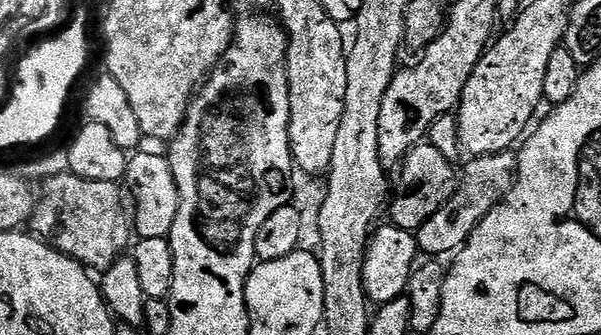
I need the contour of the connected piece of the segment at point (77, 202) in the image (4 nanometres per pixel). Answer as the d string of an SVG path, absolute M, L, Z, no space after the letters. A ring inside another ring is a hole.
M60 173L60 174L58 174L58 175L52 175L52 176L51 176L51 177L50 177L50 178L49 178L49 179L47 179L47 180L46 180L46 182L44 182L44 183L43 183L43 184L42 184L42 187L41 187L41 194L40 194L40 195L39 195L39 196L38 196L38 199L37 199L37 206L36 206L36 208L35 208L35 213L34 213L34 216L33 216L33 227L34 227L34 230L35 230L35 231L36 231L36 232L38 232L38 234L39 234L39 235L40 235L40 236L43 236L43 237L50 237L50 239L49 239L49 242L50 242L50 244L51 244L51 246L52 246L52 247L56 247L56 248L57 248L57 250L59 250L59 251L64 251L64 253L65 253L65 254L67 254L67 255L68 255L68 257L69 257L69 258L71 258L71 259L75 259L75 260L76 260L76 261L78 261L78 263L80 263L80 264L81 264L81 265L82 265L82 267L86 267L86 268L88 268L88 269L90 269L90 270L91 270L91 271L92 271L92 272L95 272L95 273L102 273L102 272L105 272L105 271L107 271L107 270L109 270L109 269L110 269L110 268L111 268L111 267L112 267L112 265L114 265L114 263L115 263L115 262L116 262L116 261L118 261L118 260L119 260L119 259L122 259L122 258L124 258L124 256L126 256L126 255L127 255L127 254L128 254L128 251L129 251L129 248L130 248L130 247L131 247L131 246L132 246L132 243L133 243L133 240L134 240L134 239L135 239L135 238L136 238L136 234L135 234L135 204L134 204L134 203L132 203L132 201L131 201L131 196L130 196L130 194L128 194L128 192L127 192L127 191L126 191L126 190L124 190L124 188L123 188L123 187L122 187L122 186L120 186L120 184L119 184L119 183L110 183L110 182L109 182L109 181L89 181L89 180L88 180L88 179L82 179L82 178L81 178L81 177L77 177L77 176L76 176L76 175L73 175L73 174L70 174L70 173ZM62 219L63 219L63 232L61 232L61 233L60 233L60 235L55 235L55 236L53 236L53 237L51 237L51 236L47 236L47 235L51 235L51 234L53 234L53 233L54 233L54 231L55 231L55 230L57 230L57 229L58 229L58 227L59 227L59 222L61 222L61 221L62 221Z

